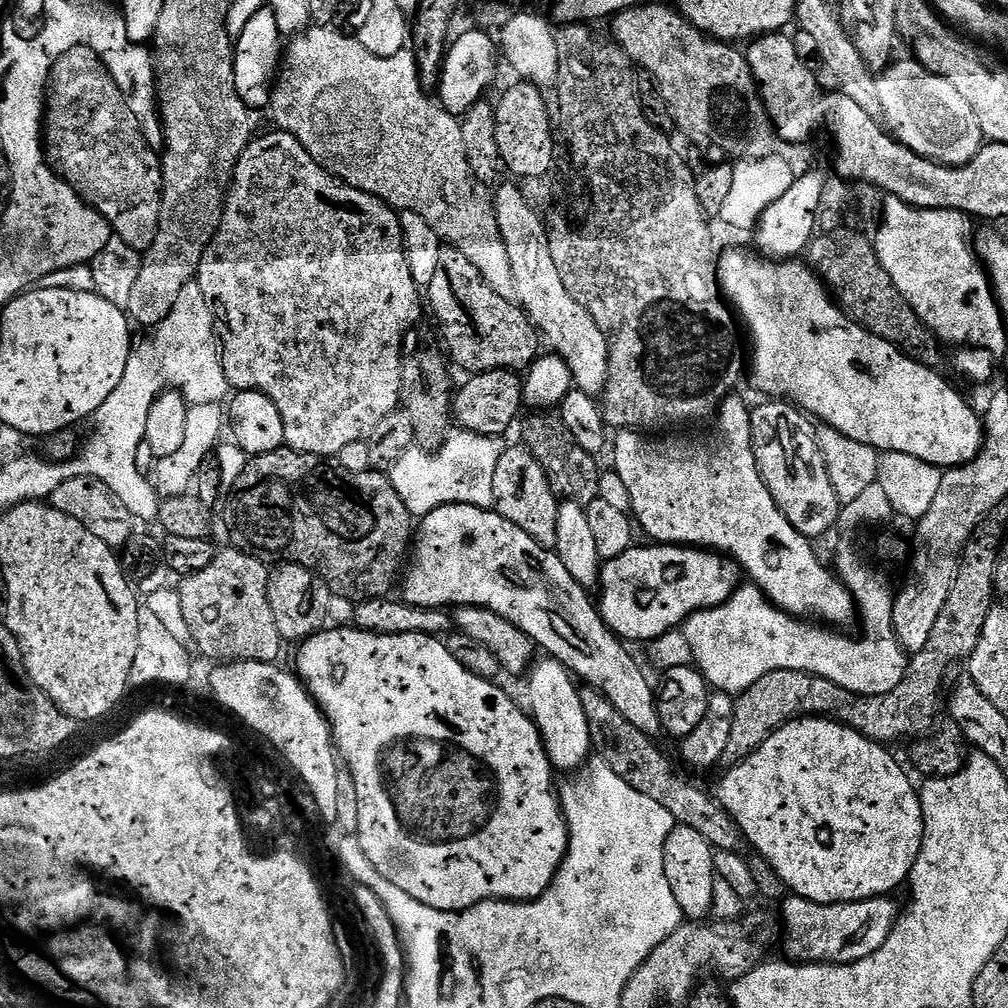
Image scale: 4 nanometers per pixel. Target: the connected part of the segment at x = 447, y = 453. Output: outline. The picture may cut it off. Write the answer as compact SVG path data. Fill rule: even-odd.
M449 431L441 448L431 454L429 449L413 446L398 458L390 470L390 479L398 498L406 502L413 517L422 518L444 504L469 504L485 510L495 509L494 469L506 447L504 436L483 436L477 432Z

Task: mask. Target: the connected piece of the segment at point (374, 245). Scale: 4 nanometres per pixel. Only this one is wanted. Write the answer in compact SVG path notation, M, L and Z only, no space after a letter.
M273 130L265 136L257 135L246 146L246 150L240 155L240 160L236 163L236 170L232 173L232 183L226 192L224 201L224 219L220 222L220 229L216 231L216 236L212 239L212 244L206 250L206 254L200 263L200 271L198 273L198 283L202 294L206 298L206 302L212 308L212 318L216 321L216 335L218 343L222 349L222 376L233 384L233 389L241 392L265 392L266 395L276 406L278 412L282 414L282 426L284 427L284 442L287 447L292 448L295 452L305 452L306 454L314 454L315 456L326 456L329 458L339 457L342 446L350 446L350 442L358 442L359 440L368 440L372 433L381 427L380 424L395 408L401 407L400 391L402 390L402 378L404 366L402 363L402 351L400 347L404 344L404 335L408 332L411 324L416 324L420 320L420 300L422 304L422 288L416 284L414 274L411 273L408 255L405 252L405 241L403 236L403 228L400 225L400 216L397 210L388 207L379 198L364 193L362 190L355 189L354 186L348 185L345 181L333 176L316 161L310 153L303 148L302 142L289 132L281 130Z

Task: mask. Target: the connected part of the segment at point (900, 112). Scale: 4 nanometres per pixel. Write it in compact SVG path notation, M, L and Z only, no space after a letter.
M914 58L897 59L879 73L878 94L882 97L883 121L900 143L938 164L969 164L986 141L974 106L958 94L958 86L950 86L946 78L928 72Z

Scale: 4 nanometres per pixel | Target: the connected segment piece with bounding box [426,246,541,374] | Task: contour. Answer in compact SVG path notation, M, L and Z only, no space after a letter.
M444 246L442 248L437 274L434 275L432 284L426 288L426 300L427 303L428 300L432 303L432 308L436 311L437 318L440 319L440 332L444 335L445 342L448 343L447 355L451 357L454 364L454 359L456 359L457 366L465 368L465 373L493 372L499 368L520 370L520 367L523 369L532 364L541 351L537 329L519 303L513 302L507 295L500 296L496 293L495 289L484 280L474 263L454 247Z

